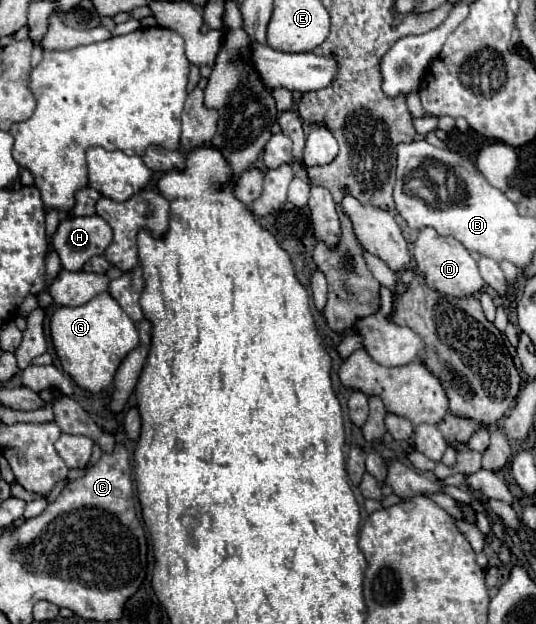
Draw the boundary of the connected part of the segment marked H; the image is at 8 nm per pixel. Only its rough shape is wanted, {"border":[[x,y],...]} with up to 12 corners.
{"border":[[99,215],[65,217],[51,245],[63,269],[105,253],[113,231]]}

